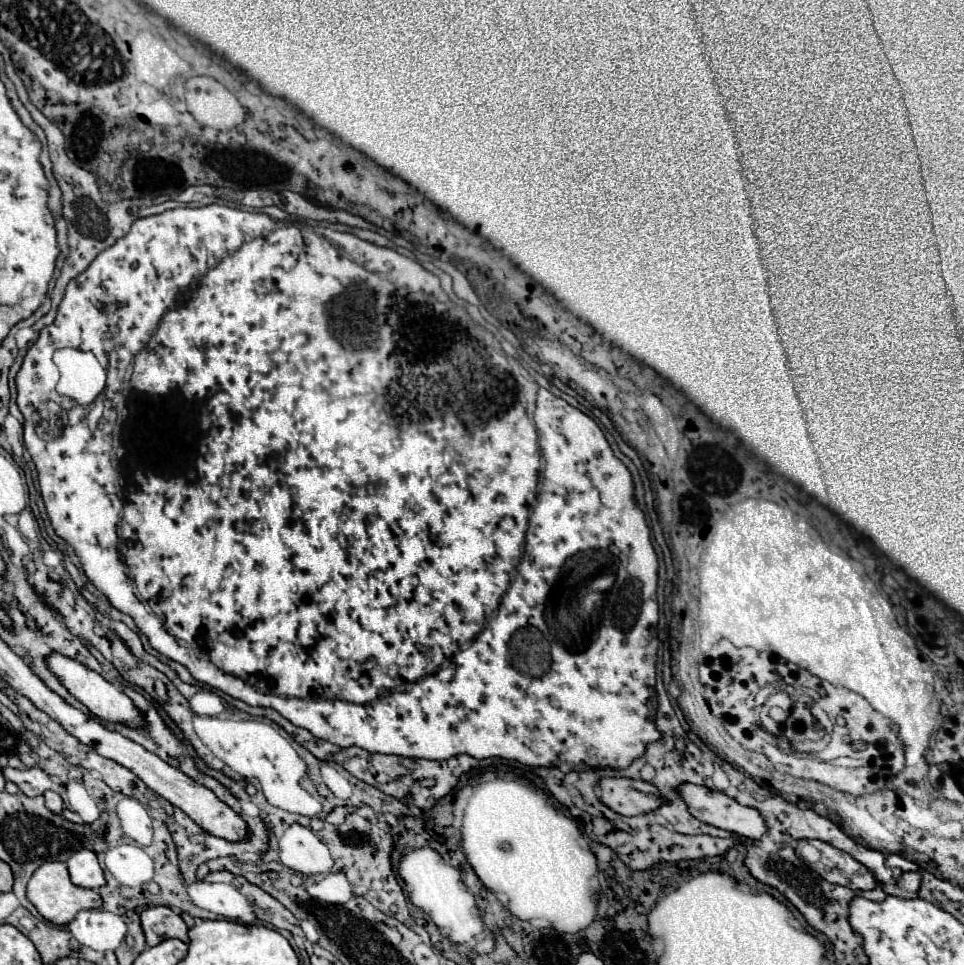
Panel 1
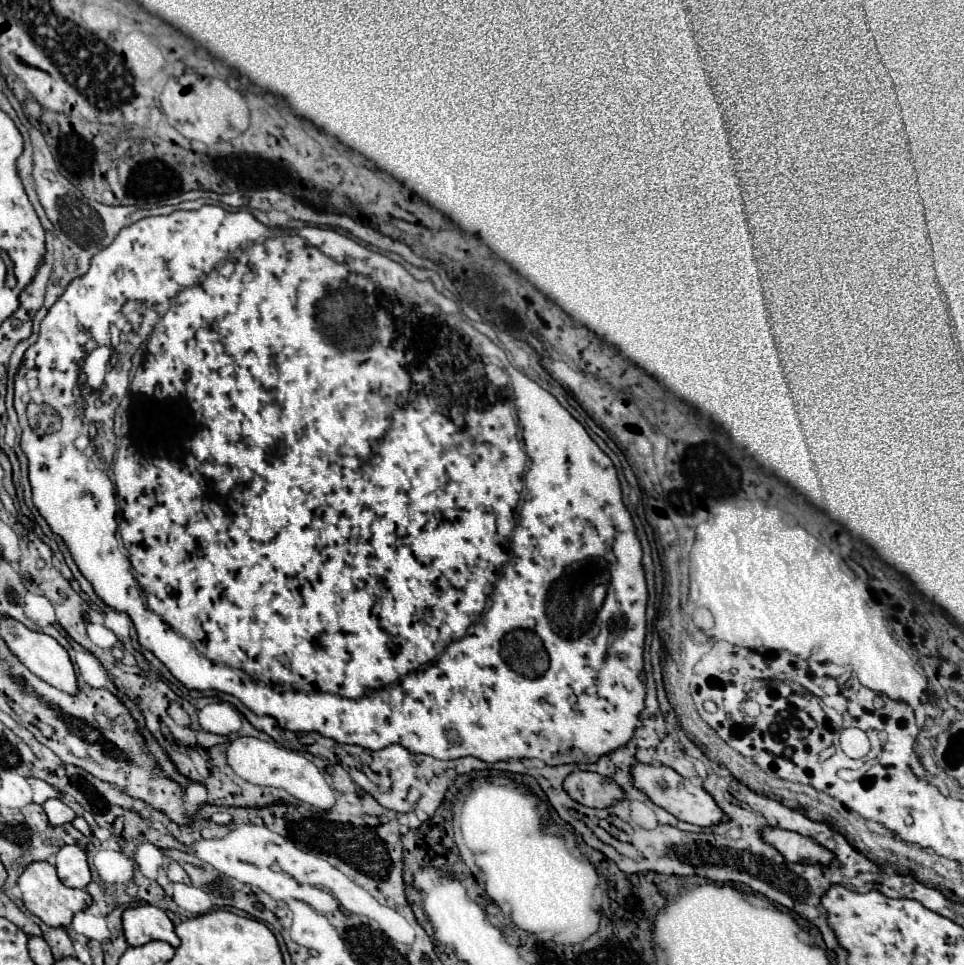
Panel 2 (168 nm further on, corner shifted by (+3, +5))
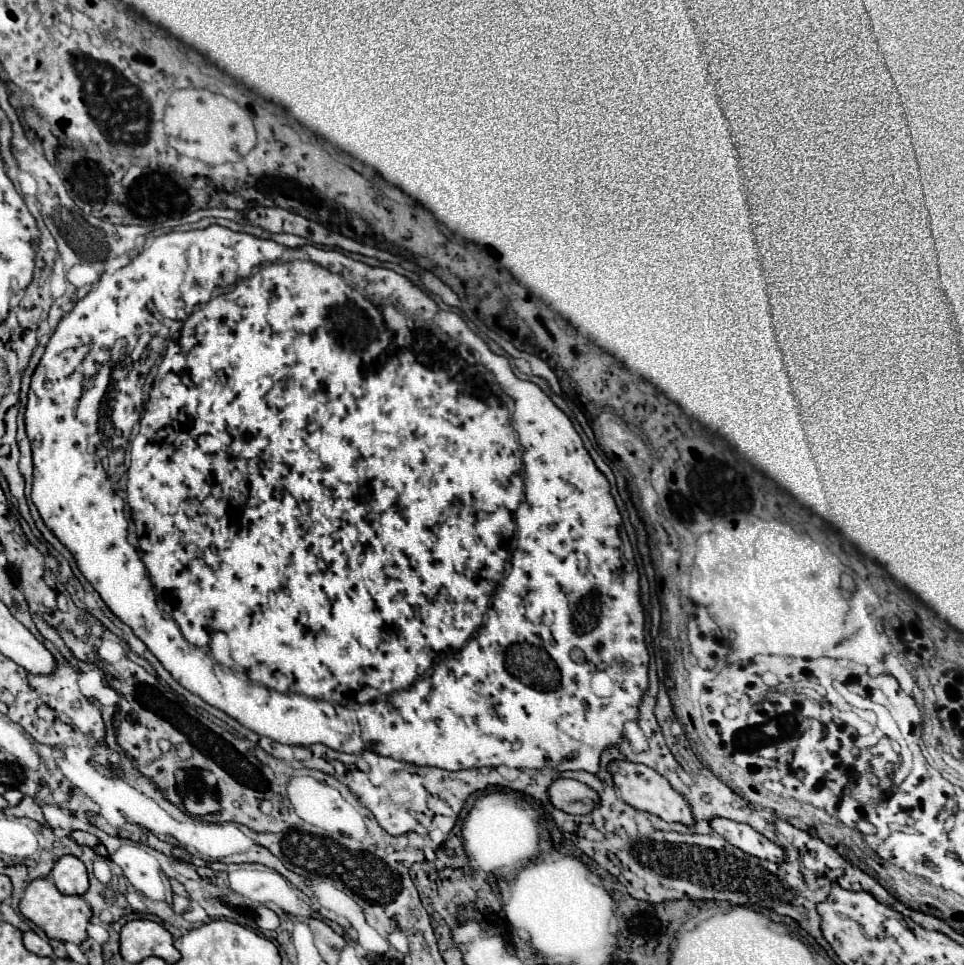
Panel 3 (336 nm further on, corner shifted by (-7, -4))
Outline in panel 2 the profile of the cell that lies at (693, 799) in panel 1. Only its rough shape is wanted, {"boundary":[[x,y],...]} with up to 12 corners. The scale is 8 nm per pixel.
{"boundary":[[636,764],[634,784],[678,820],[728,822],[712,796],[668,766]]}

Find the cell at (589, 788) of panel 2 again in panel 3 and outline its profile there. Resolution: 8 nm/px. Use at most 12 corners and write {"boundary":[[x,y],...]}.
{"boundary":[[554,779],[548,799],[570,815],[590,813],[598,795],[574,779]]}

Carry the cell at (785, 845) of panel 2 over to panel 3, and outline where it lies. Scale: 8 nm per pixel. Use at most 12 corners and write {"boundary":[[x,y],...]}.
{"boundary":[[714,817],[716,835],[748,855],[784,861],[784,851],[750,825]]}

